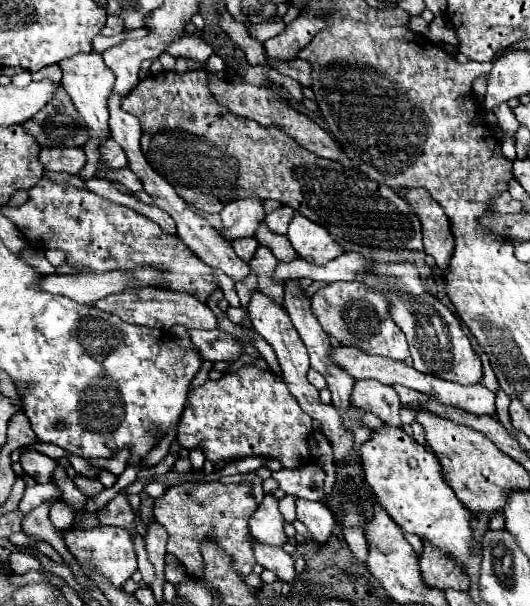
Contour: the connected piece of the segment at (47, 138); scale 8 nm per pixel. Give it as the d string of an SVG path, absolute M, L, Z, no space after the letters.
M61 85L55 87L55 97L31 117L31 121L23 123L23 129L31 133L43 149L83 147L87 141L83 119Z

